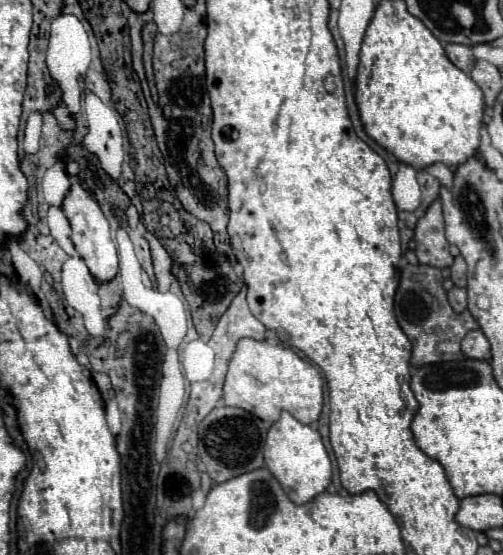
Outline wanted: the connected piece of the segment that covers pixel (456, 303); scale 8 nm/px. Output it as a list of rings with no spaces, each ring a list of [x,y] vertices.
[[[453,287],[447,295],[449,295],[449,303],[451,303],[455,313],[463,313],[467,309],[467,293],[465,293],[465,289]]]

